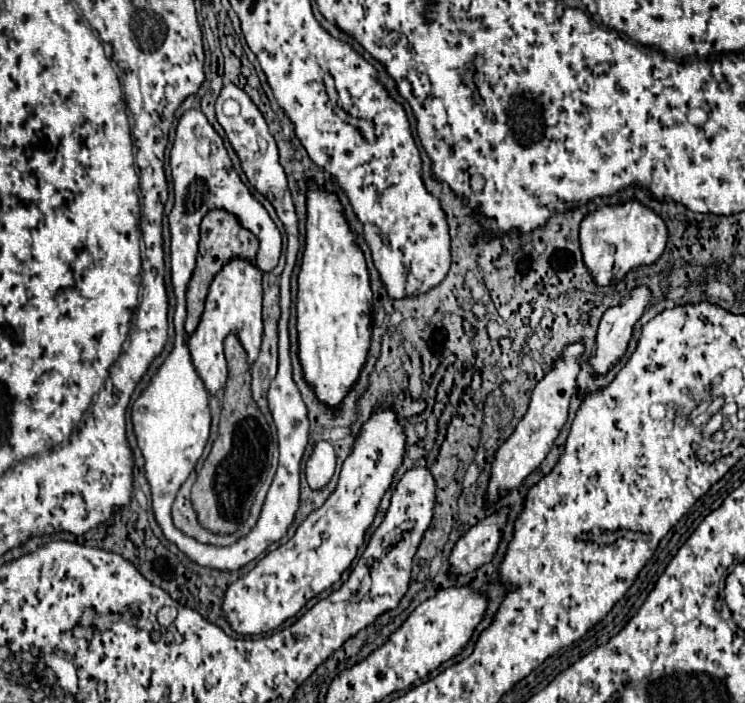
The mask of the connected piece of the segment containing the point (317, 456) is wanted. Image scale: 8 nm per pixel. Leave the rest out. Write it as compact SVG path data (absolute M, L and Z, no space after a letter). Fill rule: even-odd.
M318 442L304 468L310 488L320 490L322 486L326 486L334 474L334 468L336 468L334 448L330 446L330 442Z

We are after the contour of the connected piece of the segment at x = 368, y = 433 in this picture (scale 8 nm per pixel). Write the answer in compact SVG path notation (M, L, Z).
M378 404L356 436L352 452L342 464L338 486L328 500L304 518L288 542L268 552L248 574L240 576L226 588L222 612L234 632L272 632L284 620L296 616L310 598L318 596L340 580L342 572L356 558L370 524L374 522L380 500L390 488L394 472L402 464L404 446L406 434L398 424L396 412L384 404Z

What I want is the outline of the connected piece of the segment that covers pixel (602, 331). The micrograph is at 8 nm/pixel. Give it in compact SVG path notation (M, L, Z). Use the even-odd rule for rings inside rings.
M636 286L628 292L628 298L604 312L596 338L596 354L590 358L590 364L596 374L606 374L624 354L632 328L644 310L650 306L652 292L648 286Z

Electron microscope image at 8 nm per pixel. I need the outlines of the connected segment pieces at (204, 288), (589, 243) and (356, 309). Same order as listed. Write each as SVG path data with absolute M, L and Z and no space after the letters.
M214 208L204 216L202 226L200 226L200 256L198 256L198 264L196 264L194 276L190 280L190 286L188 286L188 294L186 294L186 300L188 300L186 334L192 334L196 330L198 322L200 322L200 316L202 316L202 310L204 310L204 300L206 300L210 282L222 270L222 266L228 260L232 260L234 256L254 260L256 250L258 250L258 238L250 230L242 228L242 224L238 224L238 218L234 214L230 214L230 212L222 210L222 208Z
M636 198L620 204L602 206L590 212L580 224L580 244L584 264L592 272L596 284L600 286L608 286L624 278L632 268L640 264L656 262L666 248L666 240L668 240L668 228L664 220Z
M310 180L310 200L306 200L306 206L308 206L306 250L298 274L298 306L296 306L300 362L304 378L314 388L316 396L334 408L350 392L352 384L358 380L360 368L366 362L366 352L370 348L370 330L372 330L372 288L364 254L356 242L356 234L352 232L344 216L344 206L340 204L338 194L326 192L314 180Z

